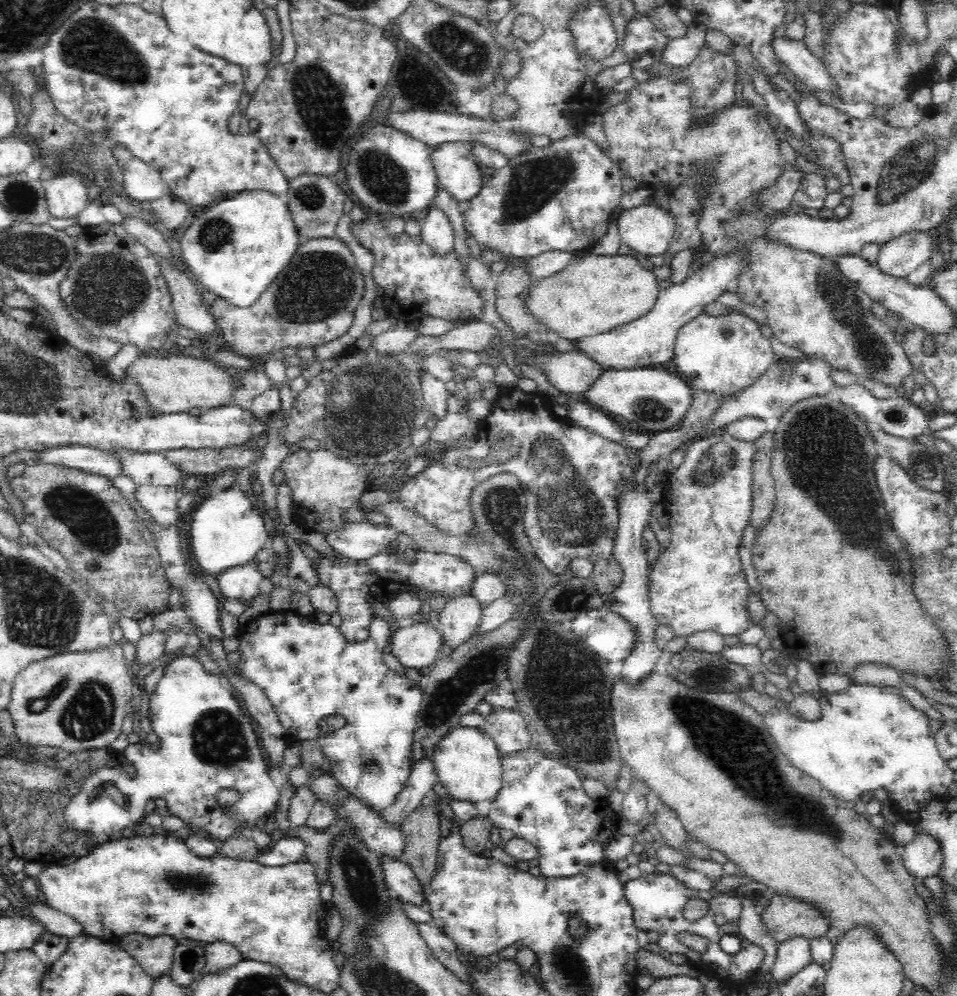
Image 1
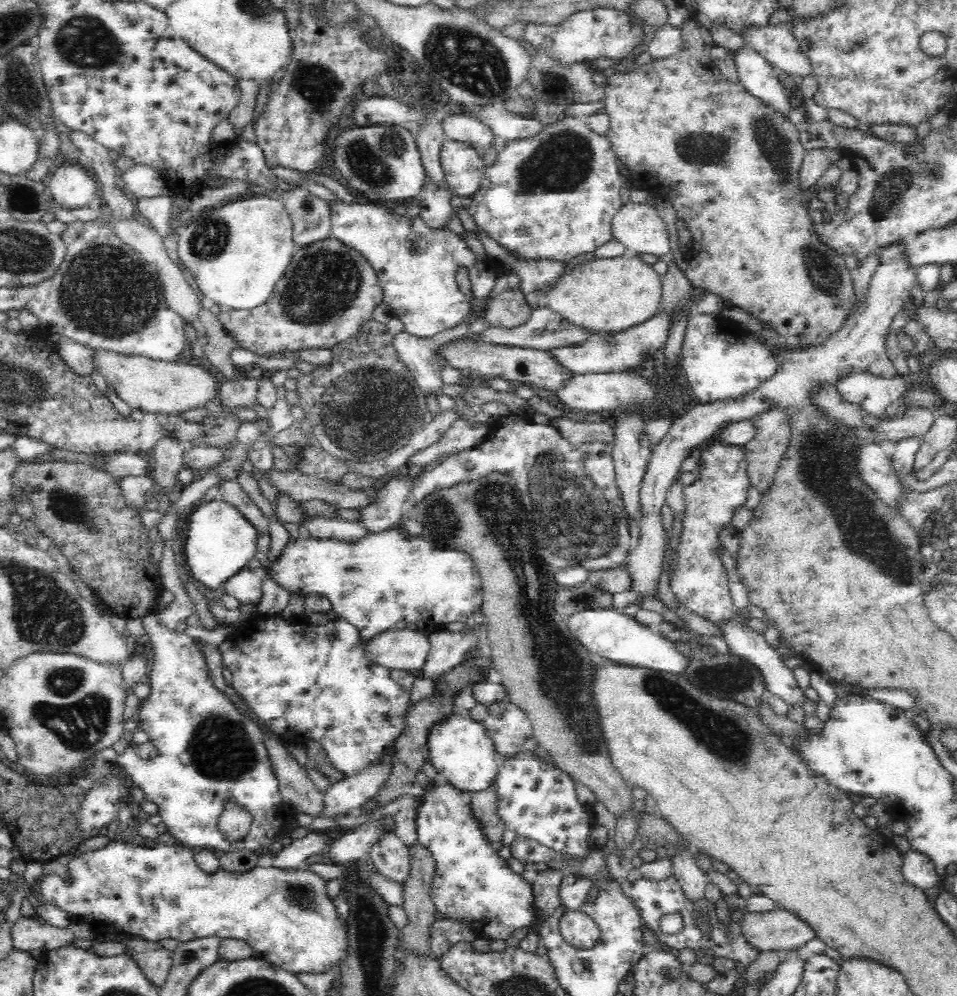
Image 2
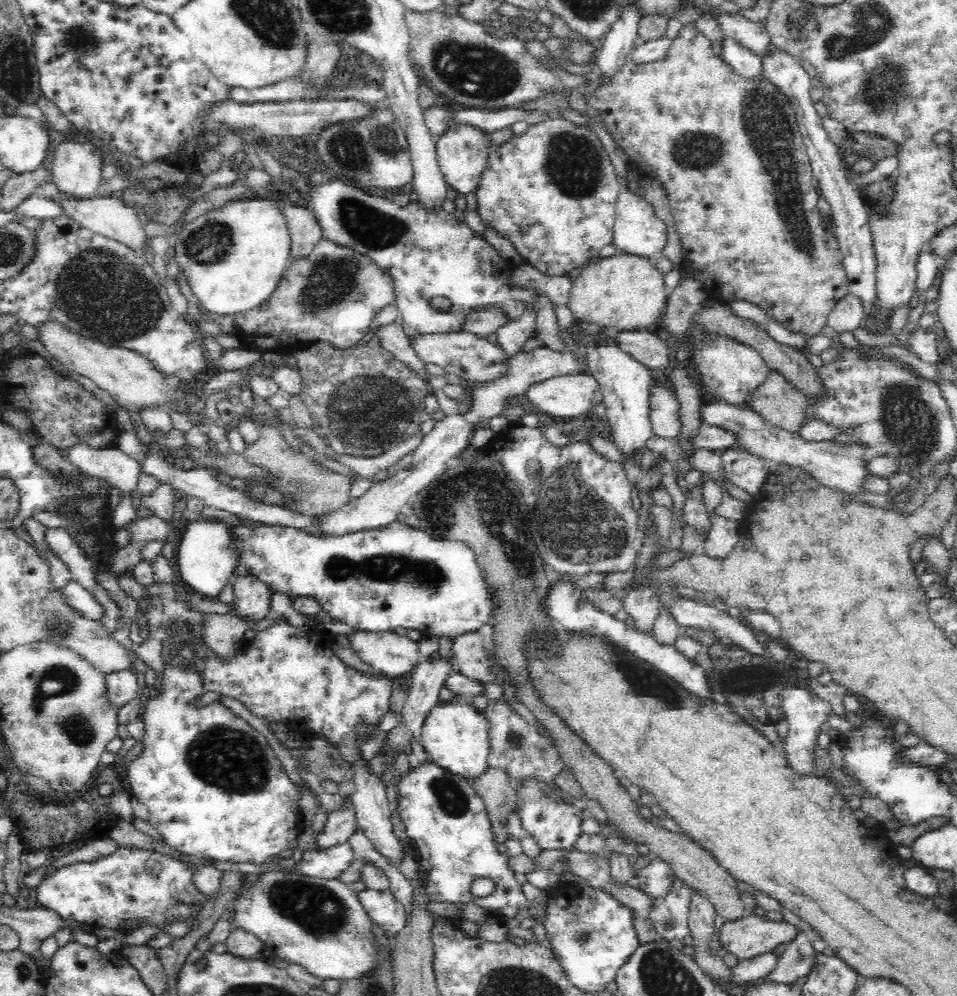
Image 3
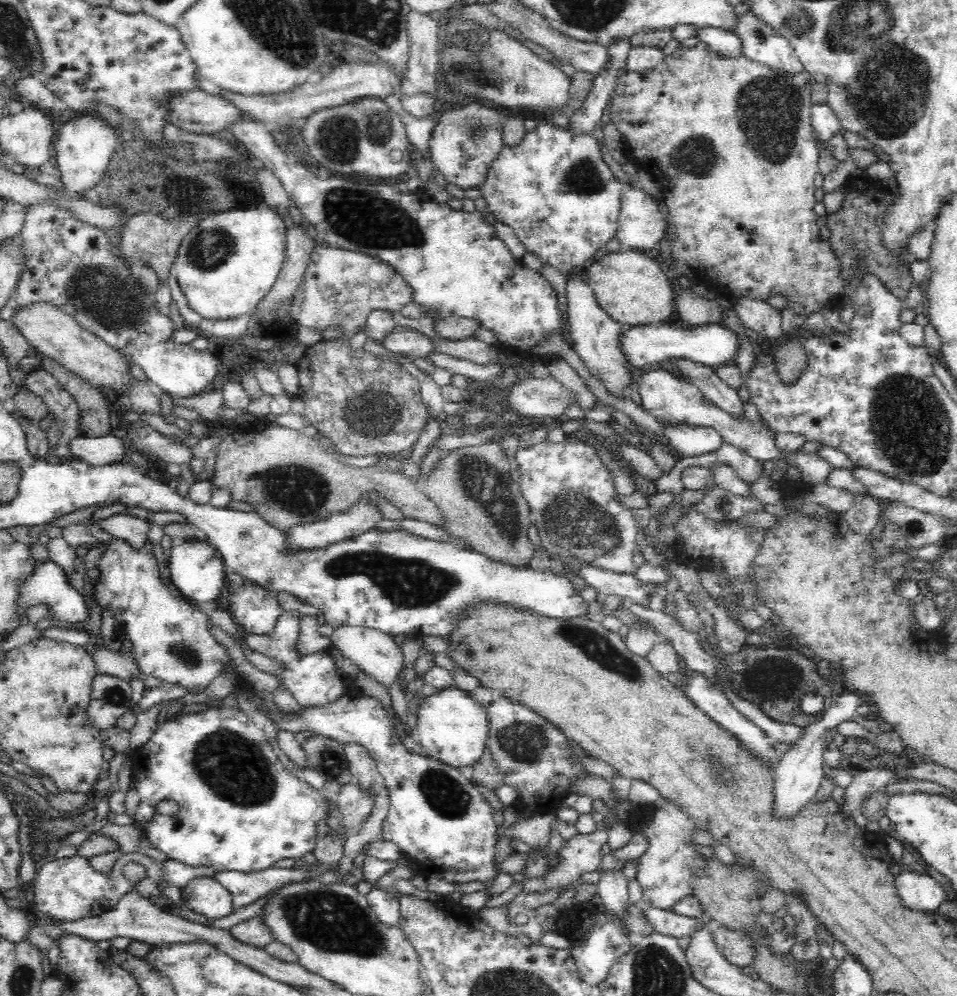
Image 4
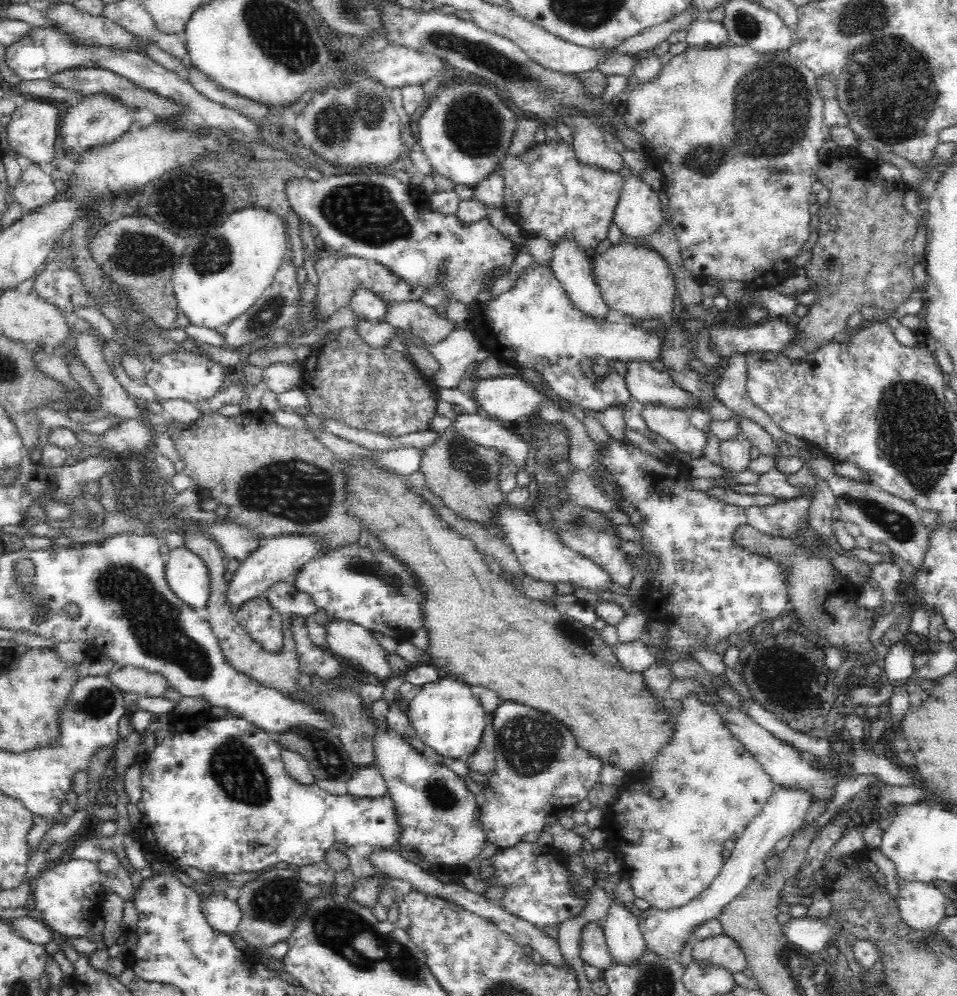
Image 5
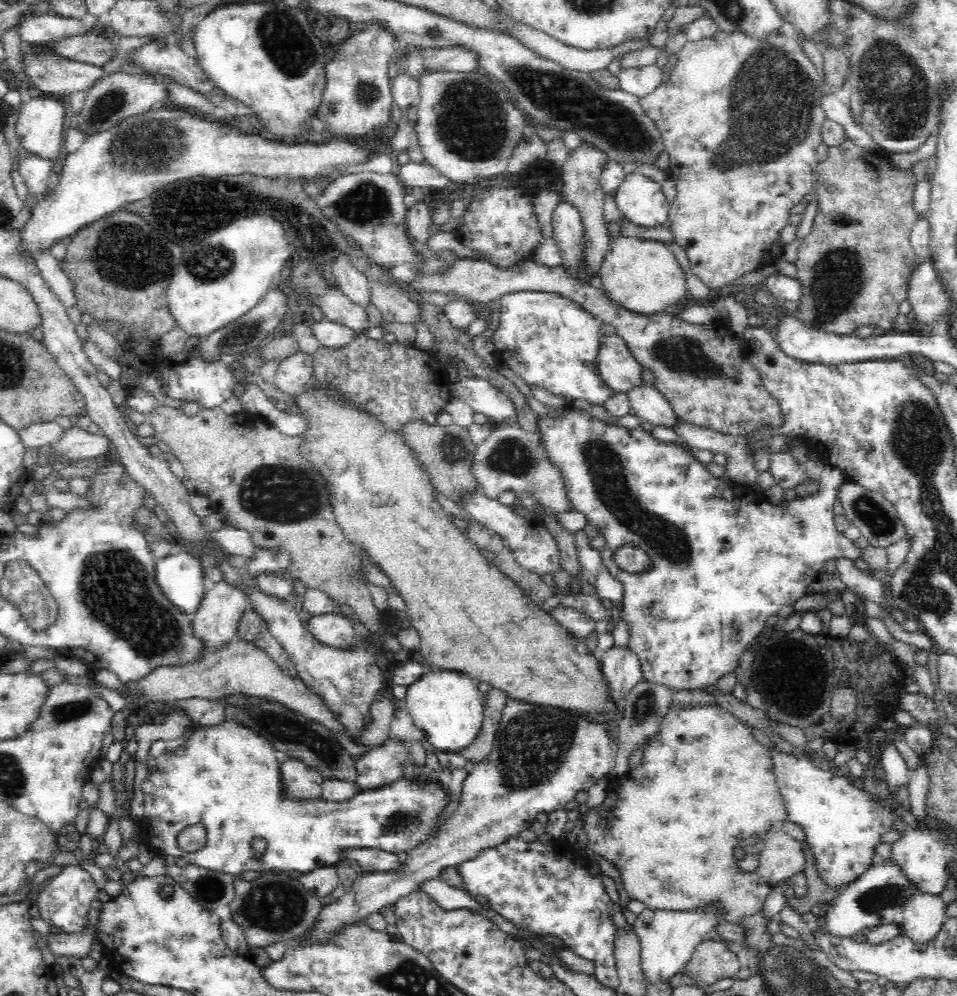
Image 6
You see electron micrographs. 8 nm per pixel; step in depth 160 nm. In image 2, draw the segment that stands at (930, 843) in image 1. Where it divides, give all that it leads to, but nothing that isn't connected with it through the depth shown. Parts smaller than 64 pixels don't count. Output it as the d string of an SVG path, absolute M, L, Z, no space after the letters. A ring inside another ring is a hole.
M910 849L903 854L903 868L905 880L918 888L935 887L939 881L933 861L922 851Z

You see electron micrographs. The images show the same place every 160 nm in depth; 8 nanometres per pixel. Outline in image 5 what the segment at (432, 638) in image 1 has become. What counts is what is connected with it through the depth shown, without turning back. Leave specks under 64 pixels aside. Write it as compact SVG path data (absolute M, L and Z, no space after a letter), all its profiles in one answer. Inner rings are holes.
M329 622L324 625L326 648L346 660L354 660L365 670L368 679L386 682L394 673L388 664L388 653L374 638L370 629L351 622Z

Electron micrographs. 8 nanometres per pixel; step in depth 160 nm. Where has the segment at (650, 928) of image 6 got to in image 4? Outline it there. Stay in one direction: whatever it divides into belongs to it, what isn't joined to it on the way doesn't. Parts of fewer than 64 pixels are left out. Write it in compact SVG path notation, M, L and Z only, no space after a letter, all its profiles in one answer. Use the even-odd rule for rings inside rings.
M844 691L838 700L830 700L825 709L817 715L817 719L801 726L799 735L793 743L790 743L788 750L777 760L774 766L774 777L776 777L775 797L777 798L777 808L775 815L786 818L786 815L794 815L804 804L812 802L812 797L816 796L818 787L827 771L824 762L825 737L830 732L830 728L838 726L841 722L852 720L857 716L856 708L862 704L862 700L854 692Z

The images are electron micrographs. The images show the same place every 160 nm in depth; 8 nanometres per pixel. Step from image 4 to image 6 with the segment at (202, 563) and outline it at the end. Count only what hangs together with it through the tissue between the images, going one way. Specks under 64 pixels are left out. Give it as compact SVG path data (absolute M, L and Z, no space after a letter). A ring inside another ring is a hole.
M186 551L156 559L156 582L162 593L190 619L205 598L205 575L201 561Z

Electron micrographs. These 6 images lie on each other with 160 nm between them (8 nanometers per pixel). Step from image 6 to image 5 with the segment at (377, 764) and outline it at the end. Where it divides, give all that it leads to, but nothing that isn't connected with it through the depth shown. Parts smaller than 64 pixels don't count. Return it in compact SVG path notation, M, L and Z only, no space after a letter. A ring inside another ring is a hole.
M372 764L370 768L358 768L348 780L346 795L354 798L375 800L387 794L386 783Z

